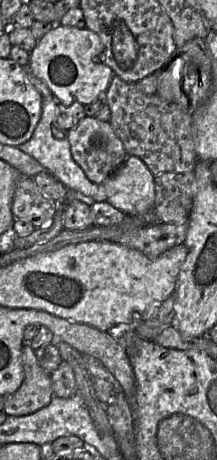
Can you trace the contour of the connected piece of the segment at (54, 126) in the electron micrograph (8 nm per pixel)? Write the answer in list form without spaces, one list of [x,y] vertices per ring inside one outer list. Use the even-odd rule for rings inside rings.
[[[53,96],[44,97],[42,101],[42,113],[32,137],[25,143],[17,146],[21,151],[36,159],[54,177],[60,180],[67,189],[72,189],[84,195],[92,197],[96,202],[107,201],[107,195],[103,184],[91,182],[75,162],[70,150],[67,131],[57,122],[57,104],[61,104]]]

